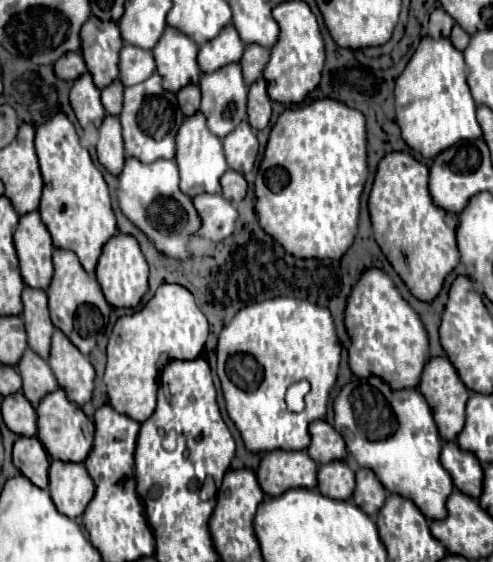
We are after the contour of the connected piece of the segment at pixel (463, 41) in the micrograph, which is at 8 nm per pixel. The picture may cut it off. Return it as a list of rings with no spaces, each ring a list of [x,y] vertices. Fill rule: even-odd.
[[[455,25],[453,31],[451,31],[451,43],[453,43],[455,49],[463,51],[463,49],[469,45],[469,35],[467,35],[459,25]]]

